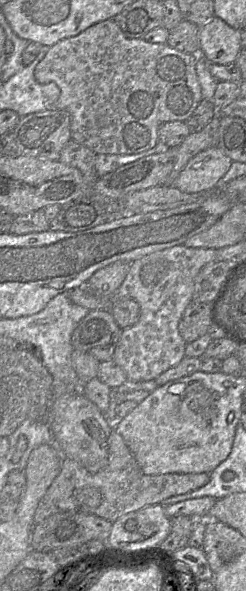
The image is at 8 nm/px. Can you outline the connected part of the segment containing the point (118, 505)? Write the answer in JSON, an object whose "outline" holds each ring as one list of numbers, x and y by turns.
{"outline":[[113,429,108,438,108,463,98,472,90,472,75,460,63,457,59,474,38,503,34,523,39,524,50,515,65,511,90,513,113,523,129,512,196,490,204,486,209,478,209,472,154,475,143,473,122,436]]}

